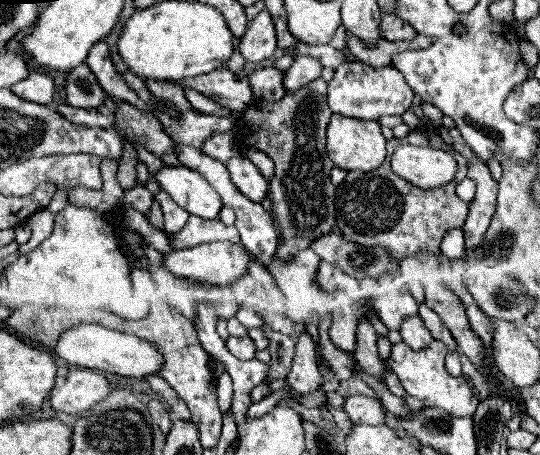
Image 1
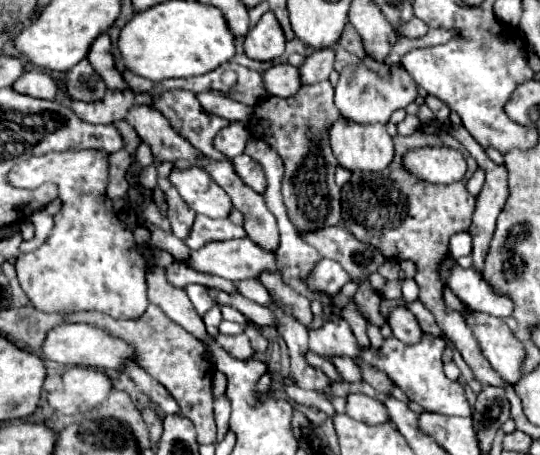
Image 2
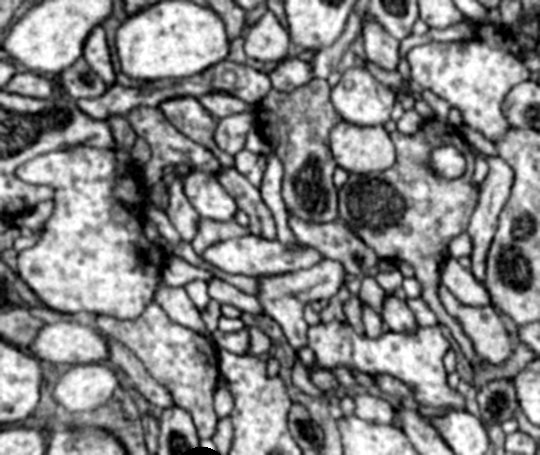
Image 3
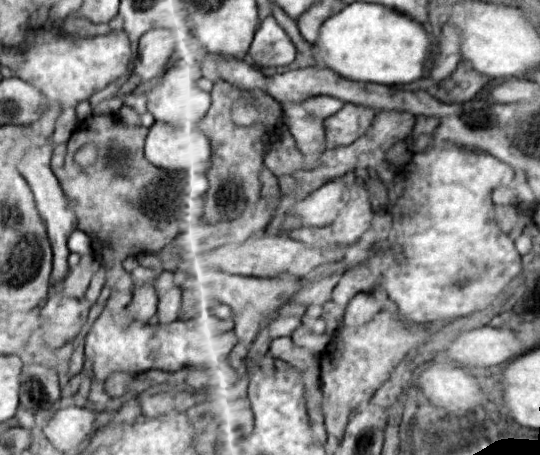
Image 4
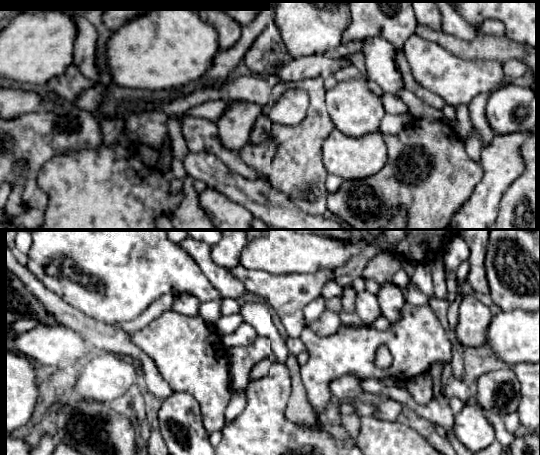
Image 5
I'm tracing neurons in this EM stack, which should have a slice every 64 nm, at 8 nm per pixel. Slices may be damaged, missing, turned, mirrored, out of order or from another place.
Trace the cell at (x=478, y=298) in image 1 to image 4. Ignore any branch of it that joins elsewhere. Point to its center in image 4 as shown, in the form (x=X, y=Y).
(x=76, y=284)

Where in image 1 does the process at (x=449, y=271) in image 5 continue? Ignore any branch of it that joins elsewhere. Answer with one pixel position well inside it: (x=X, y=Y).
(x=453, y=246)

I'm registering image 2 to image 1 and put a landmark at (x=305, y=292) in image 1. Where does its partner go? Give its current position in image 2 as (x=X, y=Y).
(x=311, y=289)

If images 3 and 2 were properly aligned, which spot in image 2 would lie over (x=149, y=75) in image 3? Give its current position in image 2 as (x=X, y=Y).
(x=149, y=75)

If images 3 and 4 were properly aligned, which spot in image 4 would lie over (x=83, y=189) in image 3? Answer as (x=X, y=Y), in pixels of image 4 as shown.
(x=457, y=194)

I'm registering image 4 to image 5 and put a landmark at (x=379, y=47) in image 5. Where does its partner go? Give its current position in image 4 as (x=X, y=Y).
(x=153, y=40)

